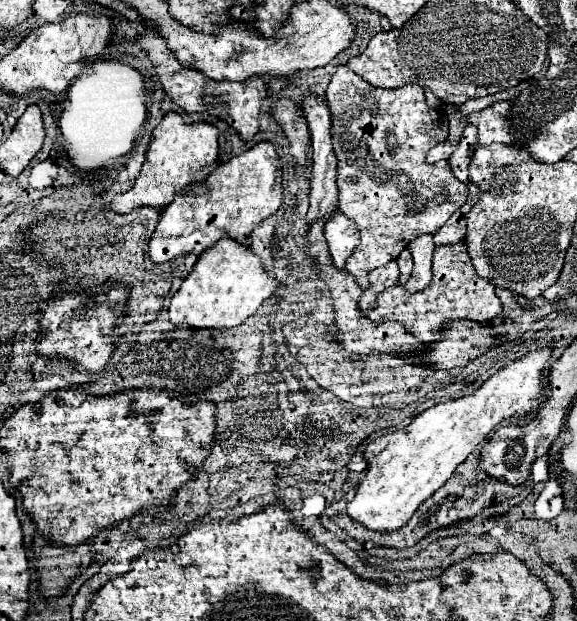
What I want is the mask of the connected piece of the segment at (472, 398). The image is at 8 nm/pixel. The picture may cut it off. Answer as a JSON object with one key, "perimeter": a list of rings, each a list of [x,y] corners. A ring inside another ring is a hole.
{"perimeter":[[[553,346],[535,348],[509,362],[475,392],[457,400],[439,402],[417,414],[409,426],[381,434],[375,442],[369,442],[365,448],[369,468],[357,486],[355,498],[347,504],[347,514],[371,530],[397,530],[405,526],[417,506],[451,478],[453,470],[501,420],[535,412],[547,400],[549,388],[543,386],[543,370],[551,352]]]}

